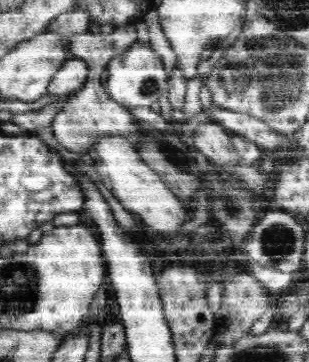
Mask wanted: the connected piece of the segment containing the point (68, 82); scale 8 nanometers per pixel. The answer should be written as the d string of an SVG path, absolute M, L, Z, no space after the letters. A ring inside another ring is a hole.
M69 57L69 59L55 71L55 77L53 77L51 83L49 83L48 93L53 93L53 95L69 94L83 84L86 88L85 84L89 81L88 75L89 68L85 60Z

